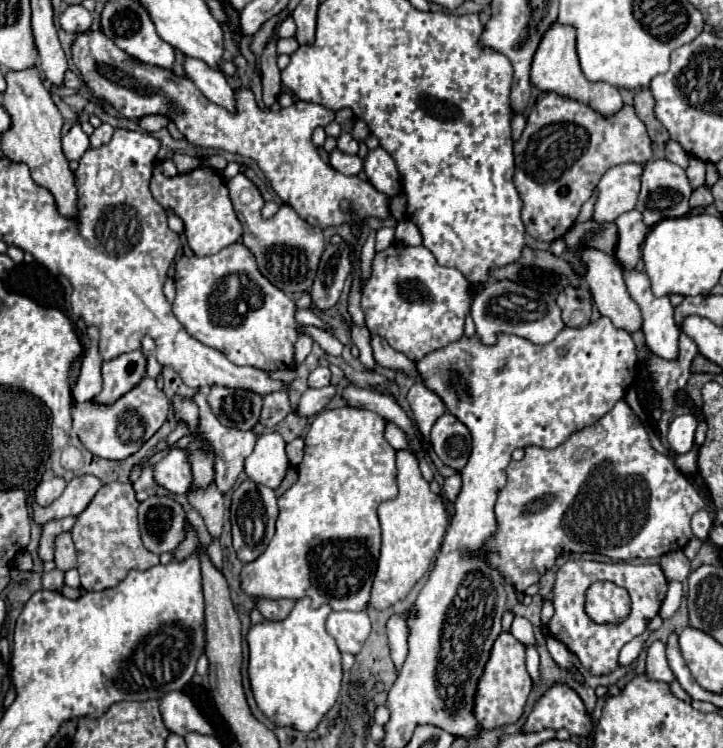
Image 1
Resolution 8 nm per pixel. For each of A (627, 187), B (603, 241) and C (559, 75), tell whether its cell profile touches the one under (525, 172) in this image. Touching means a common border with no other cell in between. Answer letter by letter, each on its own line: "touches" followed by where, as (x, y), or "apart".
A: touches (613, 166)
B: touches (568, 230)
C: touches (582, 103)

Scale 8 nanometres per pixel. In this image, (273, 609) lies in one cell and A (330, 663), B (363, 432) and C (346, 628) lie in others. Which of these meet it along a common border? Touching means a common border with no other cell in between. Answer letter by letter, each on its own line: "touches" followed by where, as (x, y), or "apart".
A: touches (284, 617)
B: touches (275, 599)
C: apart

